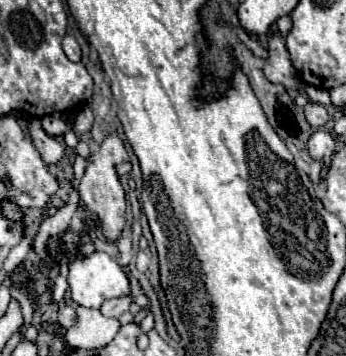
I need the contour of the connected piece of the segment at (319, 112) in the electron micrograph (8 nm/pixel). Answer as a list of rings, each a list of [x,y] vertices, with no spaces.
[[[307,102],[305,108],[303,108],[303,112],[305,112],[307,122],[309,122],[313,128],[323,128],[323,126],[327,124],[327,120],[329,120],[329,114],[327,114],[325,106],[321,106],[321,104]]]

